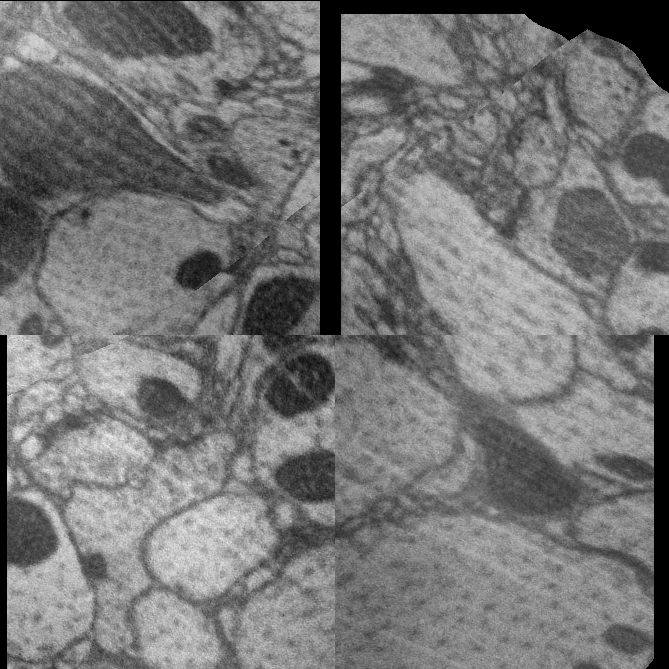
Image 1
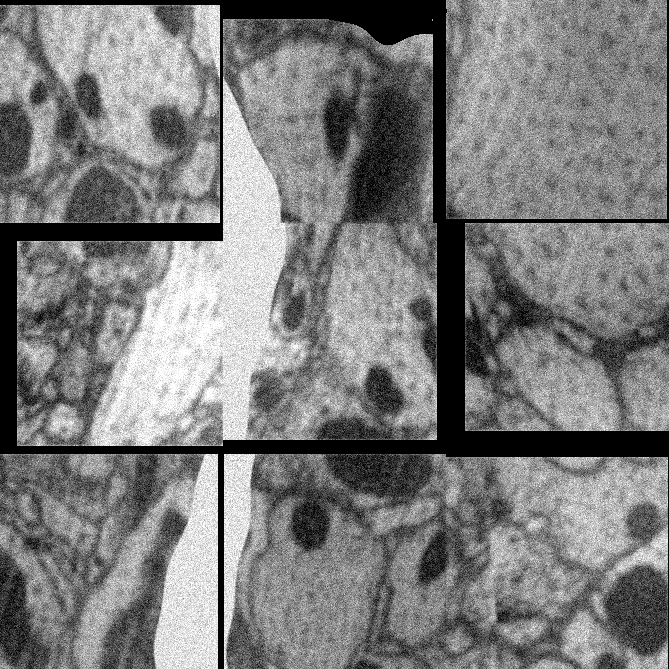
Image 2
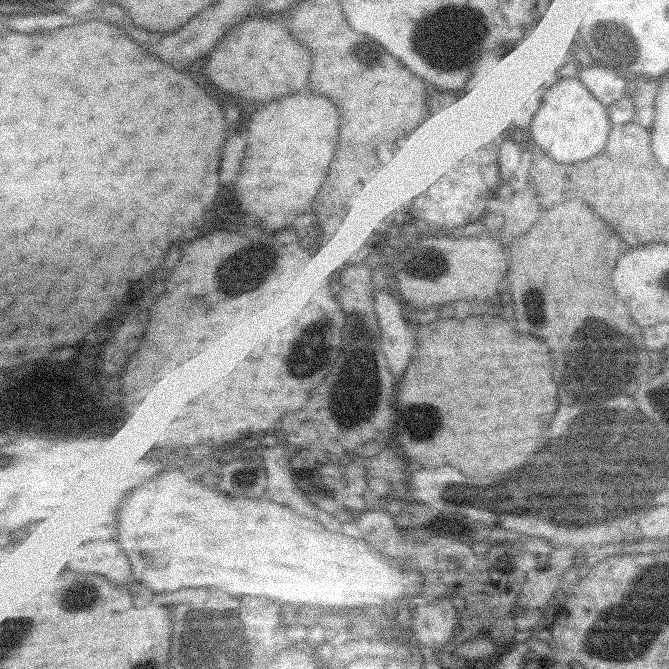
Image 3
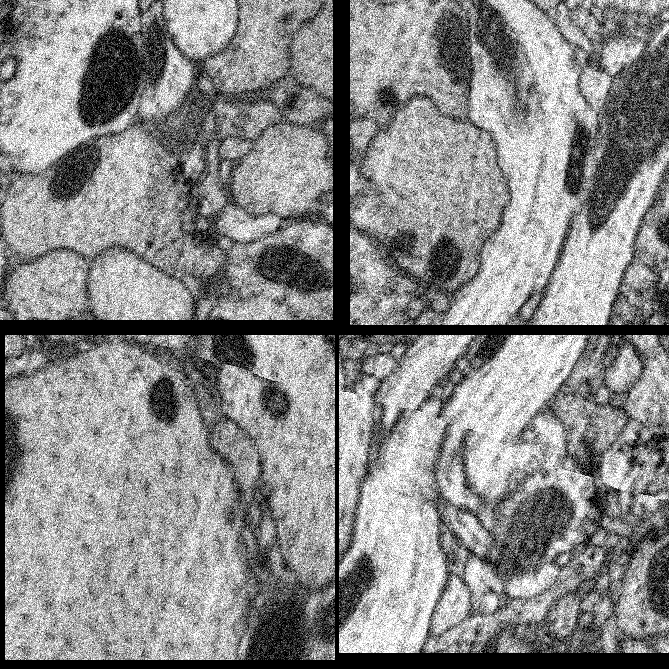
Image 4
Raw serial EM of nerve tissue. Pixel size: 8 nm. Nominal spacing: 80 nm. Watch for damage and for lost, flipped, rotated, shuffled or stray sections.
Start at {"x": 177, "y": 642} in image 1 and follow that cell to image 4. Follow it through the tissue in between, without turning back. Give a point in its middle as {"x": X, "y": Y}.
{"x": 46, "y": 292}

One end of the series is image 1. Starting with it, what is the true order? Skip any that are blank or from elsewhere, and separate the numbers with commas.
1, 3, 2, 4

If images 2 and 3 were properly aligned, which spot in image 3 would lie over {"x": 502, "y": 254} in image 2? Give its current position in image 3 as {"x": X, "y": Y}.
{"x": 168, "y": 238}

